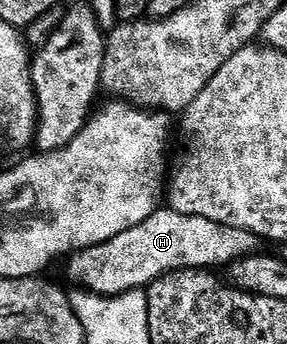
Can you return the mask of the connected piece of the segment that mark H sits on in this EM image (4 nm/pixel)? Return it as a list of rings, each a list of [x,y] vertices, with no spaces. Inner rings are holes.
[[[159,207],[156,212],[152,215],[148,215],[148,219],[144,219],[144,223],[136,223],[136,227],[128,227],[128,231],[120,231],[120,235],[116,235],[112,239],[108,239],[104,243],[99,245],[93,245],[87,249],[80,249],[71,254],[69,254],[68,262],[70,261],[70,266],[67,267],[66,273],[75,281],[75,286],[81,287],[83,290],[89,291],[91,293],[99,293],[102,297],[115,297],[121,293],[127,293],[133,289],[145,290],[154,281],[160,280],[162,277],[166,276],[167,273],[174,273],[180,269],[218,269],[220,265],[223,267],[229,266],[231,262],[237,261],[250,254],[255,254],[258,250],[258,244],[260,244],[260,238],[258,235],[254,234],[248,229],[236,227],[236,226],[226,226],[225,224],[216,223],[212,219],[204,219],[203,217],[197,217],[196,215],[184,215],[180,211],[169,207]]]

